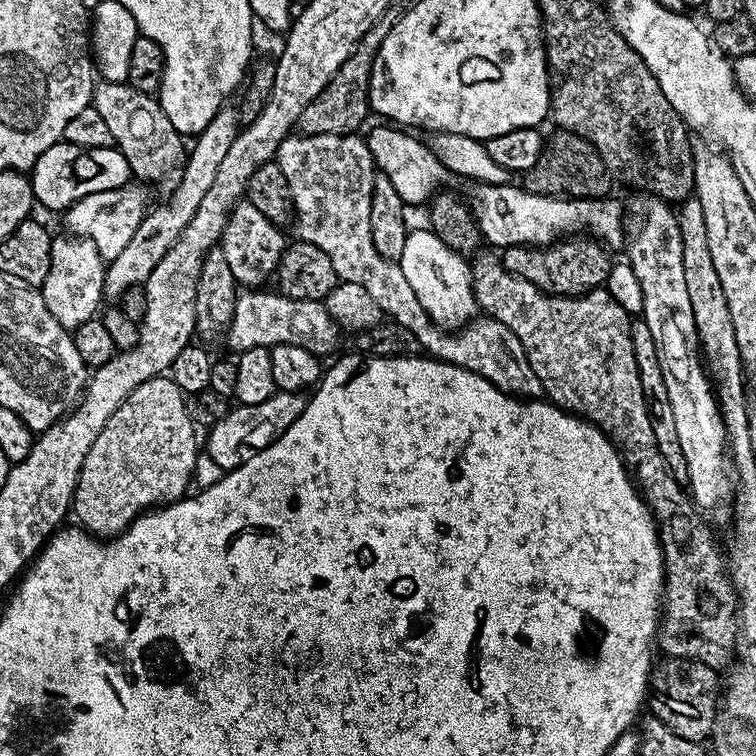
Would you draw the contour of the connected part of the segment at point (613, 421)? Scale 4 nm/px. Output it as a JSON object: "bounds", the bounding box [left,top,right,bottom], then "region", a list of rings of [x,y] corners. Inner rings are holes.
{"bounds":[470,255,738,670],"region":[[[477,255],[470,264],[472,289],[479,311],[514,330],[514,335],[522,342],[526,356],[530,358],[530,366],[534,366],[534,374],[538,374],[538,380],[542,382],[543,395],[551,403],[588,421],[612,441],[656,520],[660,549],[664,555],[664,595],[658,625],[659,651],[661,648],[665,657],[677,656],[683,660],[702,662],[717,670],[727,669],[734,660],[738,635],[736,587],[728,575],[725,553],[716,545],[707,522],[703,520],[705,517],[701,509],[696,507],[685,489],[684,492],[680,489],[683,488],[681,481],[672,477],[666,458],[662,458],[662,450],[658,450],[654,426],[650,426],[648,397],[644,394],[638,362],[634,358],[634,342],[627,310],[616,301],[619,299],[613,293],[603,287],[593,292],[583,292],[581,296],[550,296],[526,277],[508,272],[499,255],[482,255]]]}

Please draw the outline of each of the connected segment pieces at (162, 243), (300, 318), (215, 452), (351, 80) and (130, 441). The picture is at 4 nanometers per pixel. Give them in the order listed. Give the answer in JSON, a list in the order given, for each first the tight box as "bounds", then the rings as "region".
[{"bounds":[104,106,241,298],"region":[[[225,106],[213,118],[210,126],[206,126],[206,130],[198,133],[195,137],[196,145],[193,148],[191,145],[182,165],[180,185],[177,186],[176,193],[169,198],[168,204],[160,204],[156,209],[153,207],[145,215],[138,230],[134,230],[134,238],[130,238],[122,254],[118,254],[118,258],[114,258],[107,265],[104,273],[105,297],[119,298],[127,288],[142,286],[148,281],[154,266],[162,262],[162,258],[174,246],[174,242],[178,242],[182,230],[186,230],[186,226],[194,218],[203,196],[206,195],[206,190],[210,190],[210,185],[214,183],[214,178],[218,174],[218,165],[230,151],[230,142],[234,142],[241,127],[239,111],[235,107]]]},{"bounds":[227,290,341,358],"region":[[[244,290],[237,295],[236,313],[227,324],[228,344],[236,354],[251,348],[271,350],[279,344],[302,346],[315,356],[327,358],[340,344],[341,325],[328,313],[327,307],[318,300],[295,300],[279,291]]]},{"bounds":[206,391,305,470],"region":[[[277,391],[266,402],[257,404],[240,404],[233,407],[213,428],[207,429],[208,448],[206,454],[218,462],[222,470],[231,470],[242,466],[255,452],[261,452],[266,446],[273,444],[280,435],[302,414],[305,397],[299,392]]]},{"bounds":[296,2,405,136],"region":[[[400,2],[392,3],[380,15],[378,22],[374,22],[374,26],[370,26],[370,30],[366,30],[366,34],[362,34],[362,38],[354,46],[350,58],[346,58],[346,62],[342,62],[342,66],[338,66],[338,74],[334,74],[334,78],[330,78],[330,82],[324,87],[322,94],[318,94],[318,98],[314,98],[308,103],[306,110],[302,110],[296,128],[303,135],[338,134],[339,136],[351,136],[359,129],[356,127],[367,116],[370,116],[368,91],[370,90],[370,78],[374,70],[376,55],[386,38],[386,34],[390,34],[390,30],[403,18],[405,11],[405,5],[400,5]]]},{"bounds":[70,375,198,538],"region":[[[171,375],[155,376],[142,382],[142,386],[135,388],[126,402],[110,414],[106,426],[102,426],[102,434],[94,438],[94,446],[90,446],[82,462],[80,480],[72,495],[70,512],[73,517],[76,515],[75,523],[84,531],[97,538],[118,536],[145,512],[185,499],[188,484],[190,488],[194,480],[198,455],[198,432],[186,414],[185,399],[185,393],[172,381]]]}]

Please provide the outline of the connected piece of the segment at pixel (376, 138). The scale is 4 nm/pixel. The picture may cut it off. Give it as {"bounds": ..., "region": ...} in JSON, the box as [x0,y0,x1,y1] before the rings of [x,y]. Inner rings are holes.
{"bounds":[367,126,450,206],"region":[[[384,126],[376,128],[372,133],[367,133],[368,149],[372,161],[377,169],[390,178],[394,190],[398,190],[398,198],[402,198],[405,205],[424,206],[429,203],[436,192],[445,187],[444,179],[450,176],[443,162],[432,153],[427,143],[422,144],[416,137],[410,136],[403,127]]]}

